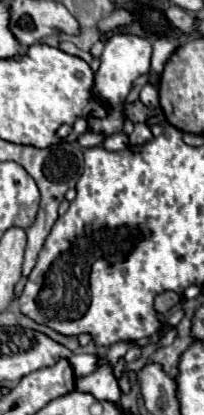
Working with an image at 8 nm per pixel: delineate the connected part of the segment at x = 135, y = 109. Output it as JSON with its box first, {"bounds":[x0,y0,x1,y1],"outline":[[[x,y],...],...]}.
{"bounds":[89,33,151,135],"outline":[[[115,33],[107,39],[105,43],[105,51],[101,53],[101,67],[99,71],[95,73],[95,95],[105,101],[109,107],[111,107],[111,113],[109,117],[105,119],[89,119],[89,129],[93,131],[101,131],[101,133],[107,133],[107,135],[113,135],[113,133],[119,133],[123,129],[123,121],[121,121],[121,109],[127,111],[127,115],[131,117],[133,123],[143,123],[149,115],[151,115],[151,109],[145,107],[141,101],[135,101],[131,105],[125,105],[125,97],[129,95],[131,91],[131,85],[133,81],[141,75],[141,73],[147,73],[149,71],[149,61],[151,61],[151,43],[149,39],[145,37],[137,37],[137,35],[129,35],[129,33]]]}

